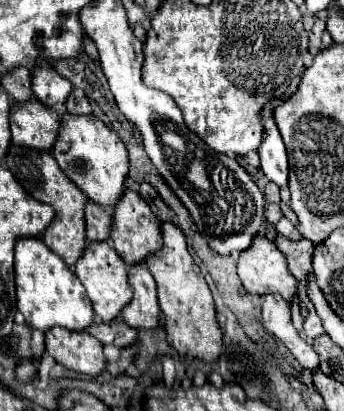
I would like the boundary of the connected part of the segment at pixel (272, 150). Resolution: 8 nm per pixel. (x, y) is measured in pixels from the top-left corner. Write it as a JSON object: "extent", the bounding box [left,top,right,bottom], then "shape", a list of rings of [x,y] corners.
{"extent":[258,104,288,188],"shape":[[[266,104],[260,110],[260,120],[264,124],[264,140],[258,148],[262,160],[262,172],[266,180],[276,182],[280,188],[288,184],[288,156],[282,142],[282,136],[272,118],[272,104]]]}

